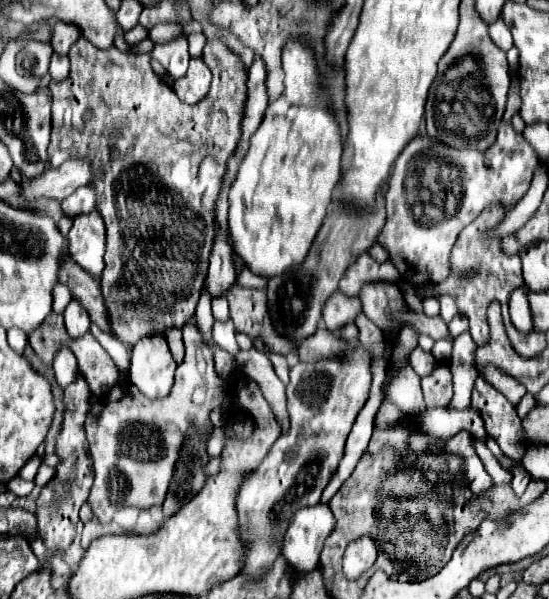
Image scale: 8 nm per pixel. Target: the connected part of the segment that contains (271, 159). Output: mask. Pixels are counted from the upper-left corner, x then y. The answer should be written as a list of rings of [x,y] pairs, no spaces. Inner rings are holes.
[[[289,40],[283,50],[283,70],[285,70],[285,90],[271,102],[265,110],[265,118],[259,130],[251,138],[251,150],[239,168],[239,178],[231,188],[229,206],[229,230],[233,252],[245,262],[245,266],[263,278],[283,276],[293,266],[303,264],[309,248],[325,220],[327,208],[331,204],[333,188],[341,178],[341,134],[327,112],[327,96],[317,86],[317,72],[311,48],[297,40]]]

